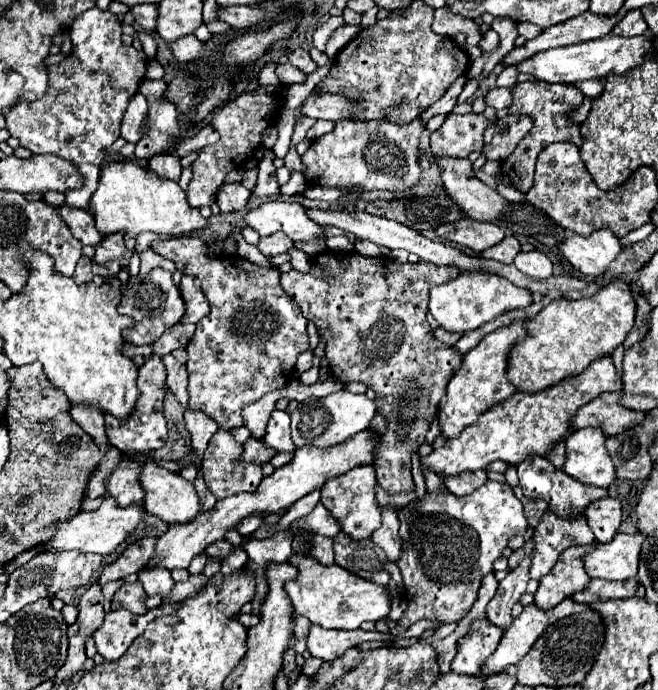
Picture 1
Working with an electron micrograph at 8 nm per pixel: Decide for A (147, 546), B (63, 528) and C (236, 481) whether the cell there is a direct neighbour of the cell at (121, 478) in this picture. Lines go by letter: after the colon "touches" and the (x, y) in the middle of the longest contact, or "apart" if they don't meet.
A: apart
B: touches (125, 506)
C: apart

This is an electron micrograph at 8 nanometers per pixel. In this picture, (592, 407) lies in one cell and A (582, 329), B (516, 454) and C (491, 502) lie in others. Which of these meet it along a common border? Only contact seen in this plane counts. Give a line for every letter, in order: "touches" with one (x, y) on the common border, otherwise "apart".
A: apart
B: touches (587, 403)
C: apart

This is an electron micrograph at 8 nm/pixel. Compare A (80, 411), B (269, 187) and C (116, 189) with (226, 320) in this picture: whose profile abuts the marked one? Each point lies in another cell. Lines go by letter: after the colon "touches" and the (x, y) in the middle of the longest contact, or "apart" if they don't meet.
A: apart
B: apart
C: touches (178, 236)

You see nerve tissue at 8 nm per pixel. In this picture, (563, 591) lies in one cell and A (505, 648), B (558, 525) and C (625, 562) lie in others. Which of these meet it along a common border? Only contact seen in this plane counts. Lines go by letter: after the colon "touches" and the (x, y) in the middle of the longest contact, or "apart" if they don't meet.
A: touches (550, 607)
B: touches (559, 556)
C: touches (583, 562)

